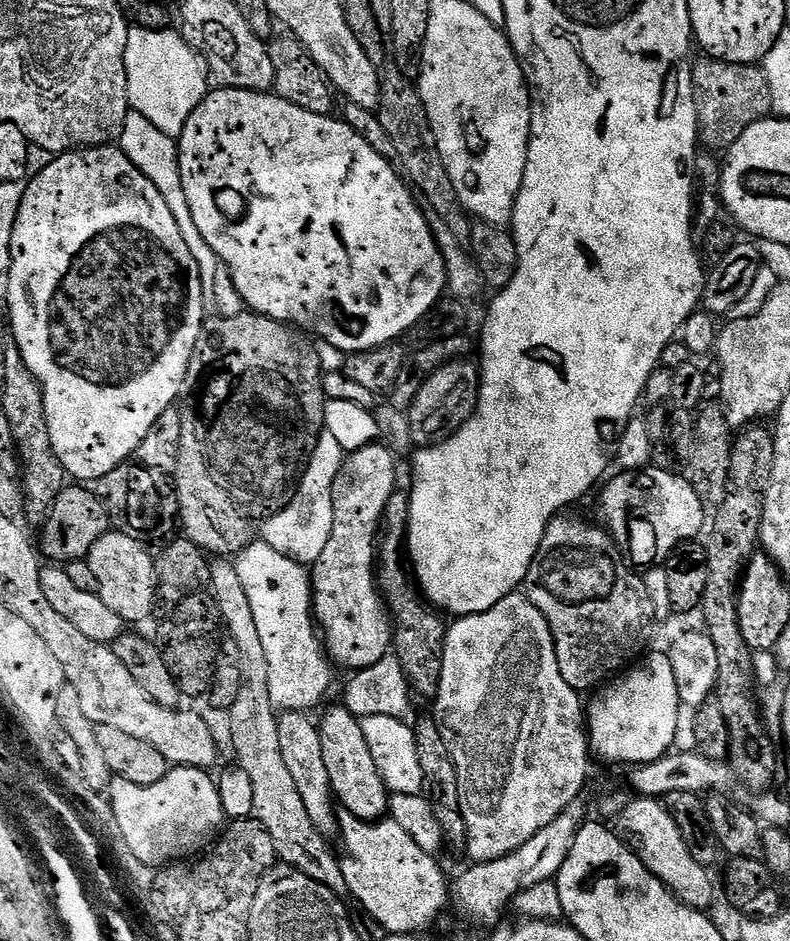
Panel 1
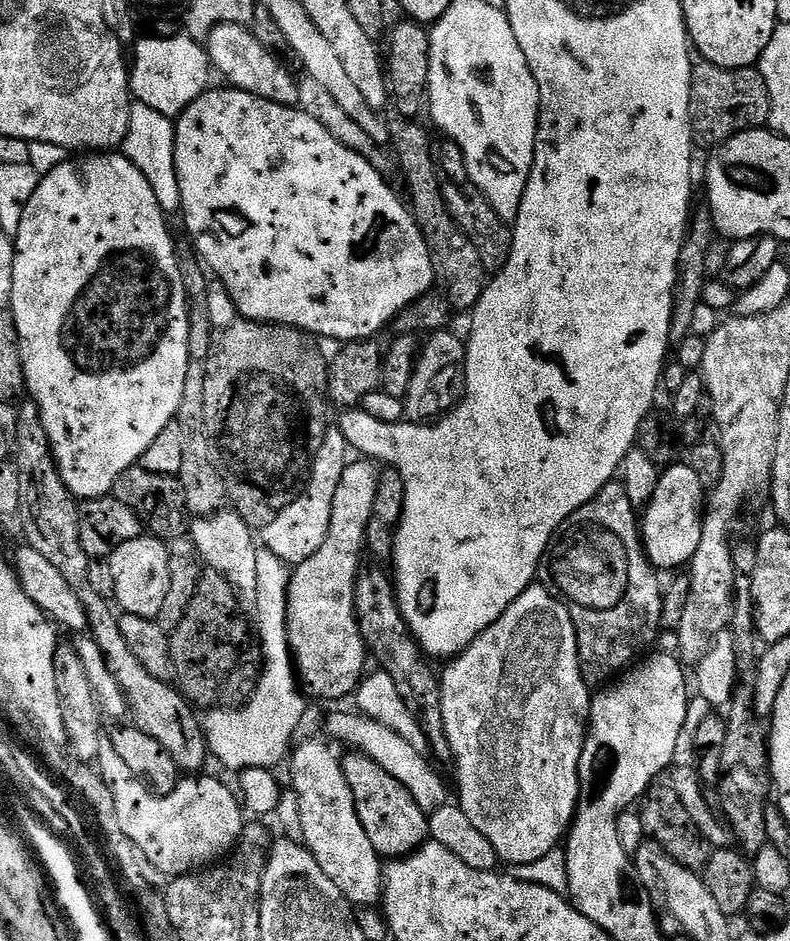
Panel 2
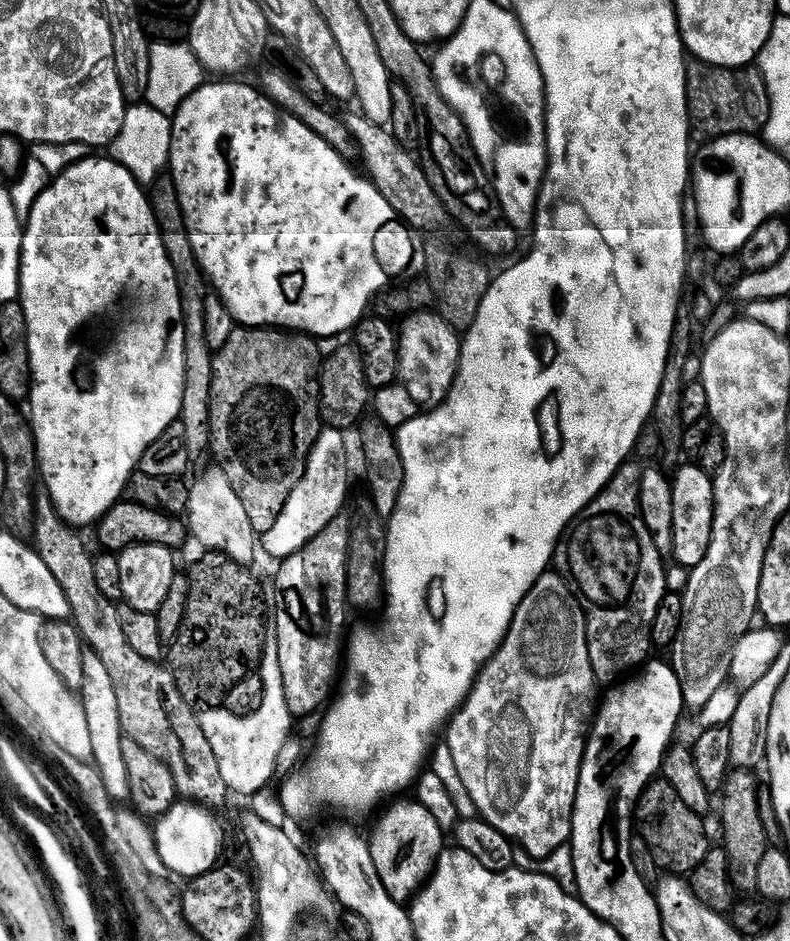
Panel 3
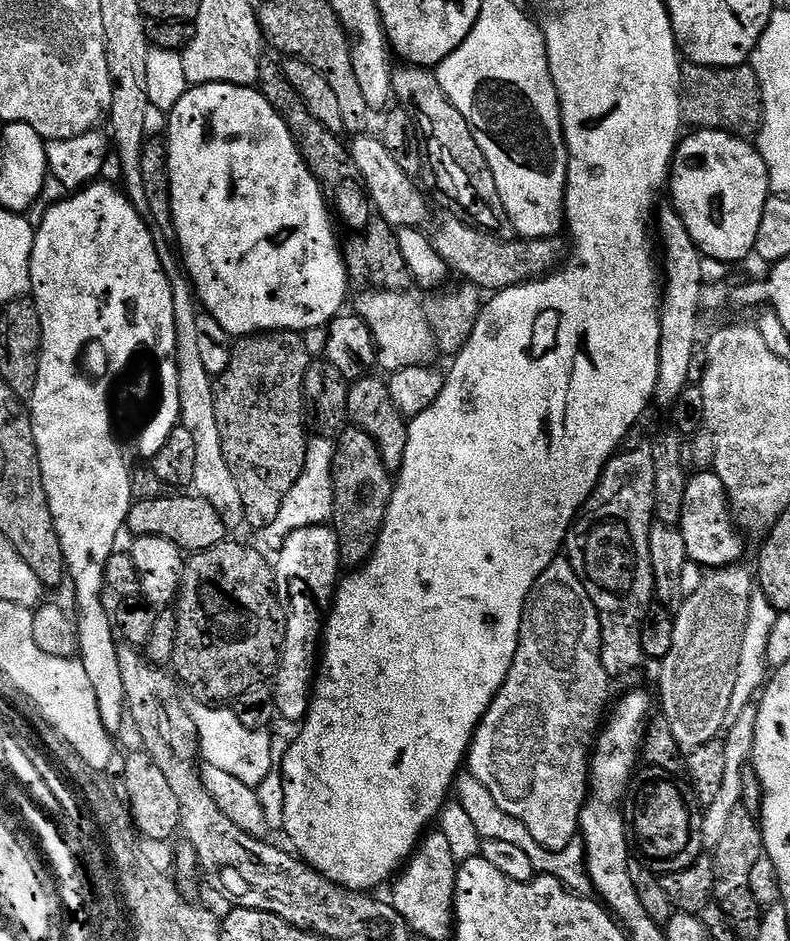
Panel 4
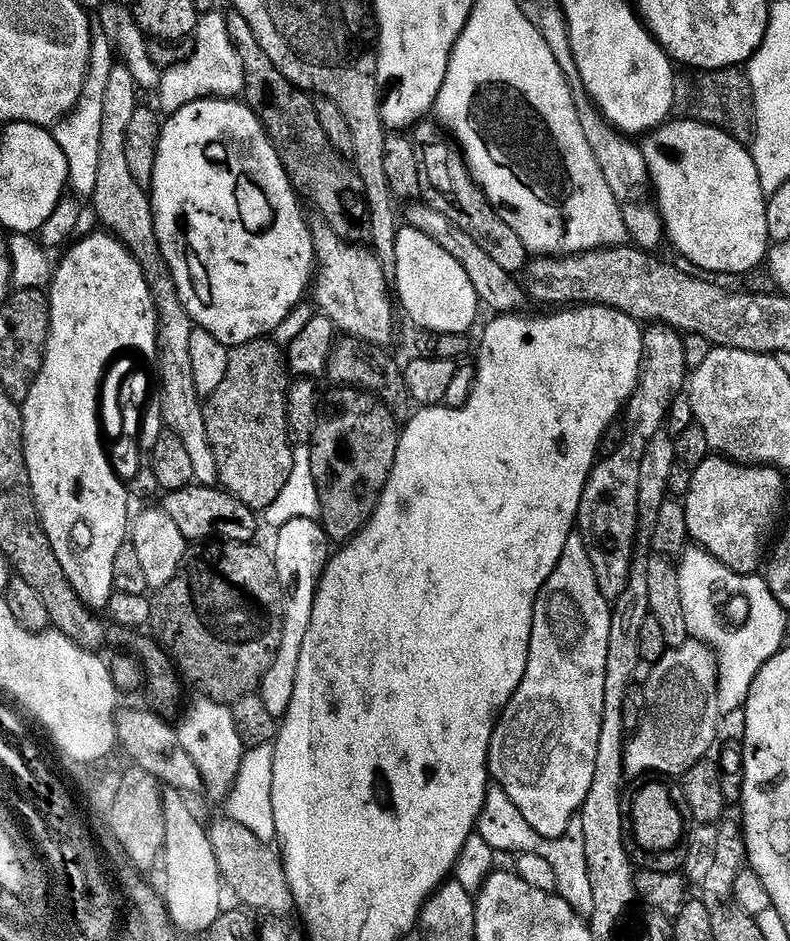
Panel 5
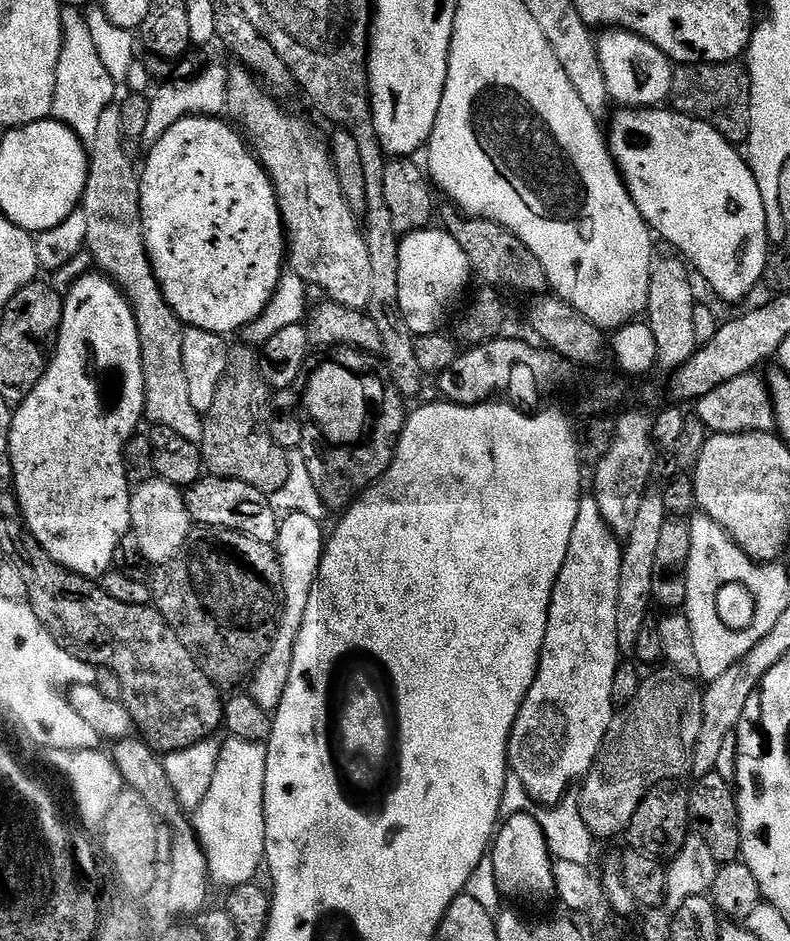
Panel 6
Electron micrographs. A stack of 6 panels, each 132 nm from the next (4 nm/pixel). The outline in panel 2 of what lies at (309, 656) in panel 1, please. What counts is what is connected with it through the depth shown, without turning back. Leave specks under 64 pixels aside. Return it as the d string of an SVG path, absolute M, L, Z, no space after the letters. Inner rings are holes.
M267 550L257 551L256 557L258 558L258 590L256 591L256 606L254 615L256 615L256 628L254 624L254 632L260 635L260 652L264 655L264 669L261 667L258 672L258 679L256 681L256 692L252 696L252 701L248 703L245 708L239 710L212 710L207 713L208 717L203 717L202 731L205 740L208 741L208 750L213 757L216 756L228 768L236 768L235 770L243 770L245 768L267 768L269 770L275 769L276 763L280 759L289 755L290 749L293 747L294 741L297 739L296 731L300 728L300 723L304 720L304 700L301 689L298 687L297 677L294 675L294 661L292 659L292 650L288 647L288 577L290 575L289 565L285 564L283 560L279 560L274 553Z

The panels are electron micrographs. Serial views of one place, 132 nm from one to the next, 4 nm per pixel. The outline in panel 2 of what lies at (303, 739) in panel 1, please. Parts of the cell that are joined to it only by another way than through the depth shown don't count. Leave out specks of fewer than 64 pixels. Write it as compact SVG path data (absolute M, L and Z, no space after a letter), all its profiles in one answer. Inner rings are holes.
M308 740L305 744L297 743L291 753L292 760L292 784L291 791L298 798L298 810L300 811L300 836L302 843L309 852L314 854L318 866L342 890L342 894L348 899L349 905L372 904L382 896L382 860L377 856L374 846L370 846L370 838L366 838L366 830L362 830L362 822L358 818L358 810L354 802L352 787L344 777L344 765L320 740Z

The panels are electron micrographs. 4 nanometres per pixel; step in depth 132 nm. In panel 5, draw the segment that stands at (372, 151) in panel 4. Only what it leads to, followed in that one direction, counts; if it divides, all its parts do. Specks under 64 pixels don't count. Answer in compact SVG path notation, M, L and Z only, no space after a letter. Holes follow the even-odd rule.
M421 202L409 203L405 208L405 223L420 233L426 234L428 238L433 238L434 242L442 246L452 258L461 263L462 268L470 277L470 282L474 285L474 290L478 291L481 303L488 309L492 308L496 314L512 314L519 311L526 303L526 295L523 287L510 277L510 274L503 270L494 259L475 242L470 234L466 234L458 225L453 223L444 212L433 205L420 204Z

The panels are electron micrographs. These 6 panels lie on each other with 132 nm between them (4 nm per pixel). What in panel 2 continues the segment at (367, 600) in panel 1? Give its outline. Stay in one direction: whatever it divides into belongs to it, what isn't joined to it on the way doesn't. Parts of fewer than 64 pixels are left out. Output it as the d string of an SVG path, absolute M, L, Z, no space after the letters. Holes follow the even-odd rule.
M367 459L364 460L358 461L357 464L345 463L342 482L338 482L338 490L334 493L334 510L330 510L330 530L326 534L326 542L322 542L322 546L318 546L318 550L310 554L306 562L295 565L288 577L288 647L292 650L294 668L303 691L316 700L340 700L343 696L351 697L366 672L366 649L356 621L354 590L356 571L359 570L366 552L364 535L370 522L370 510L374 508L378 472L377 469L371 468L373 465Z

